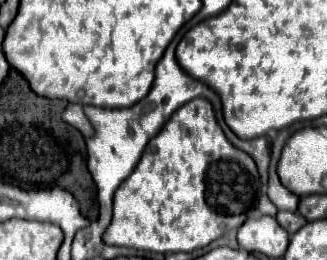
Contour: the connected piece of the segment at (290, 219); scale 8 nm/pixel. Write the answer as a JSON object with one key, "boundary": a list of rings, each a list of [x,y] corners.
{"boundary":[[[279,212],[277,222],[289,232],[289,236],[293,236],[307,220],[299,212]]]}

